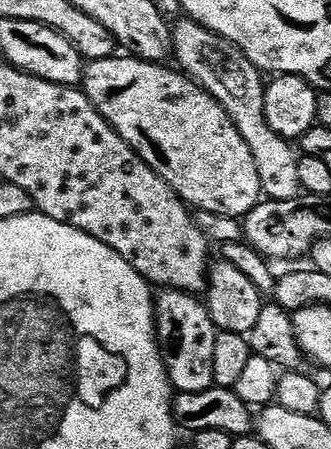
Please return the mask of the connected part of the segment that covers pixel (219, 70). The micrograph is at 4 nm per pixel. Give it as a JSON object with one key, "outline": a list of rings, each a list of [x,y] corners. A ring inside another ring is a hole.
{"outline":[[[185,16],[182,19],[178,26],[172,27],[173,53],[175,62],[178,62],[176,65],[221,105],[235,124],[239,136],[247,140],[247,148],[251,148],[251,156],[255,156],[255,168],[259,168],[262,195],[270,202],[302,197],[298,151],[290,139],[279,136],[271,128],[271,124],[267,124],[267,82],[262,71],[258,70],[255,64],[251,64],[251,60],[247,60],[247,56],[235,43],[211,33],[206,26],[201,26],[193,18]]]}

